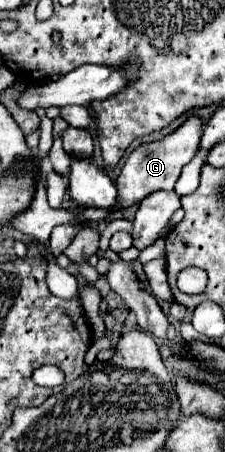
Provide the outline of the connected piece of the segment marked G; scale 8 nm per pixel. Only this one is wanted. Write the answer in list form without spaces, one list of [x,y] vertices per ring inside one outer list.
[[[191,117],[175,133],[167,135],[165,139],[137,147],[127,157],[127,161],[125,161],[125,165],[123,165],[123,169],[121,169],[116,180],[117,203],[113,205],[113,209],[109,209],[109,211],[105,211],[105,209],[81,209],[85,219],[101,221],[101,219],[107,219],[111,211],[125,209],[125,207],[131,207],[135,203],[141,203],[153,191],[159,191],[159,189],[173,191],[173,185],[179,179],[183,165],[187,165],[193,159],[193,155],[197,153],[197,149],[199,149],[201,133],[203,133],[203,121],[199,117]]]

